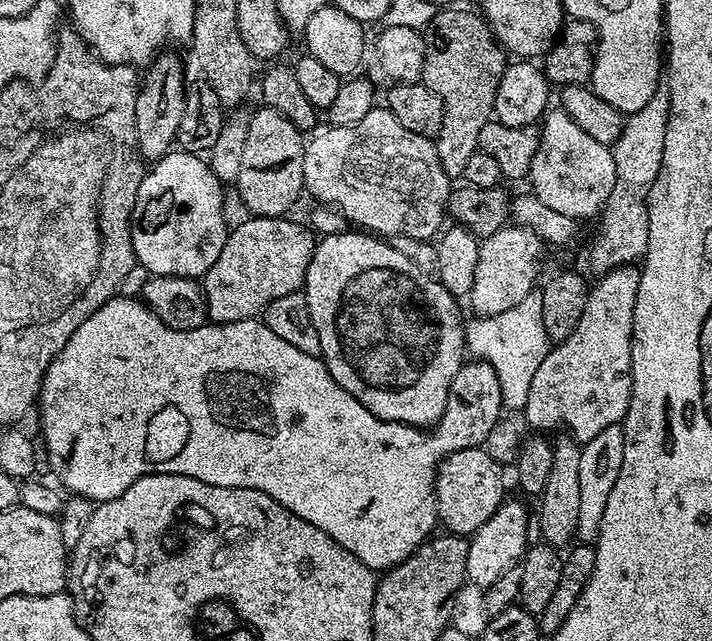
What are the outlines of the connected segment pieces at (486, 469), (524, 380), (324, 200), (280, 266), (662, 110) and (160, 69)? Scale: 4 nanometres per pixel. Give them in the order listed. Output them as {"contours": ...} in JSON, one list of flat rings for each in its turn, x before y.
{"contours":[[[482,446,478,448,463,448,454,454,445,456,435,469,434,491,436,494,436,515,441,525,445,524,447,531,454,536,471,537,473,532,479,530,482,522,490,518,498,510,498,506,504,503,504,472,505,469]],[[533,290,518,302,518,306,510,306,510,310,502,310,502,314,481,316,473,321,466,328,467,351,477,360,485,360,498,376,504,408,524,409,526,394,530,394,530,381,550,350,546,326,542,326,542,294]],[[384,106,372,108,362,122,325,129,324,133,313,139,311,137,306,146,303,178,308,194,316,196,319,203,340,212,357,229,367,230,382,238,406,235,431,241,441,231,440,223,446,220,448,197,454,191,454,180,442,170,438,150,429,137,406,130,406,126,402,126,402,122,398,122,398,118,394,118,394,114]],[[252,216,251,218,247,218,248,220,244,220,241,222,240,225,233,227,231,231,228,233,228,237,226,238,226,242,222,246,222,254,218,254,218,262,214,262,214,266,210,266,210,270,204,273,202,277,202,287,204,289,204,303,208,309,208,320,214,324,229,324,230,322,238,322,239,320,254,320,257,319,263,313,263,310,266,306,270,306,270,302,274,302,274,298,282,298,282,294,290,294,291,292,298,292,301,291,304,287,304,279,306,278,306,270,310,266,310,258,314,254,314,250,316,249,317,241,315,239,312,240,313,233,309,231,307,227,306,229,303,228,300,224,295,224,294,221,288,220,292,218,285,218,284,216]],[[658,90,642,110,631,113,624,121,622,134,611,145,614,158,614,190,604,203,604,210,598,217,600,237,588,252,588,264,603,274,621,268,624,264,636,264,648,249,650,222,648,221,648,195,654,178,662,166,662,146,666,142,668,129,668,94]],[[165,51,147,65,136,89,136,101,134,102,136,149,148,162,158,161,173,151,175,144,172,143,181,135,186,119,184,64,172,52,175,51]]]}

